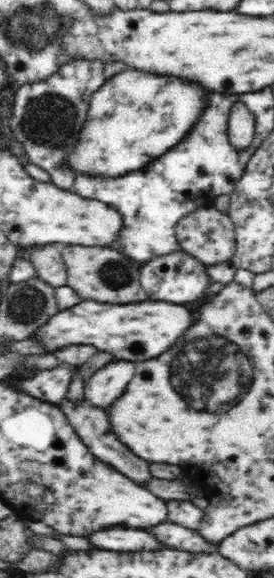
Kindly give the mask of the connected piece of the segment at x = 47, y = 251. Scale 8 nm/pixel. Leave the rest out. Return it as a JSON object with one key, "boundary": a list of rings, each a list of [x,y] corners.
{"boundary":[[[43,245],[33,250],[29,259],[33,261],[37,276],[57,288],[67,285],[67,265],[63,260],[60,245]]]}

